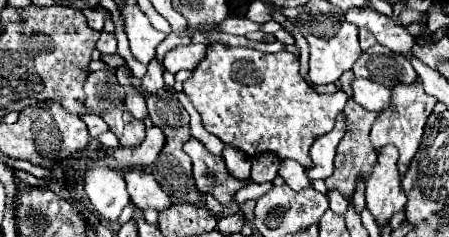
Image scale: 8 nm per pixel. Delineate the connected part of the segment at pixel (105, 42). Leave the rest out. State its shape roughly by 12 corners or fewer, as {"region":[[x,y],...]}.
{"region":[[101,31],[97,49],[101,53],[117,53],[117,37]]}

